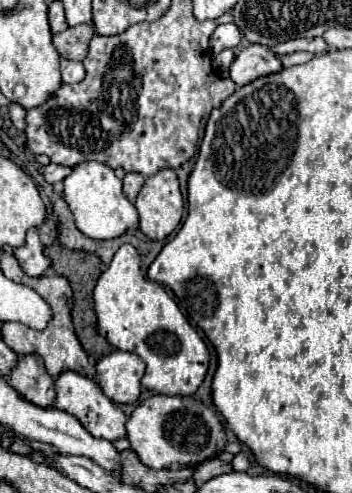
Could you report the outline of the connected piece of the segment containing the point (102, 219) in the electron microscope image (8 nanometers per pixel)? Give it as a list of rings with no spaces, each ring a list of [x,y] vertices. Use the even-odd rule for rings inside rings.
[[[83,161],[75,165],[73,173],[63,181],[65,191],[63,197],[75,217],[75,223],[81,233],[85,233],[91,239],[115,239],[123,235],[125,231],[139,225],[137,209],[133,203],[127,201],[127,197],[121,191],[121,179],[103,163],[97,161]]]

